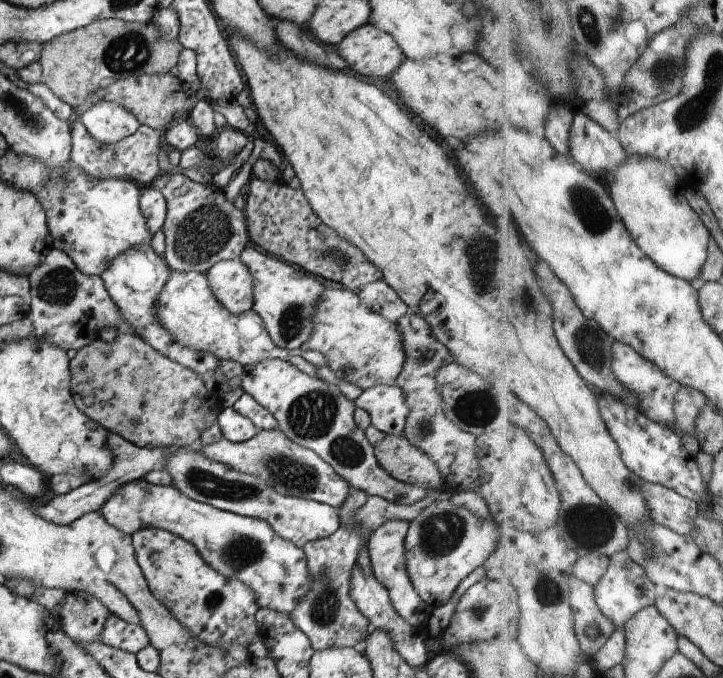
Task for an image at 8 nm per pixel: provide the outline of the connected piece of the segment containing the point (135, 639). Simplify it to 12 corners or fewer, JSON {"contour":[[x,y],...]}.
{"contour":[[108,614],[100,643],[134,655],[150,645],[140,624]]}

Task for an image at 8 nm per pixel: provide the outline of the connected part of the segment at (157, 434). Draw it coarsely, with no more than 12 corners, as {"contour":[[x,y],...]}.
{"contour":[[134,334],[69,362],[87,418],[138,447],[190,447],[223,410]]}

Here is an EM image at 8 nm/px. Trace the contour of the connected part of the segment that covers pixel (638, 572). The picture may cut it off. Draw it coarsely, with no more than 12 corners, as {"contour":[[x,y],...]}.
{"contour":[[629,550],[596,586],[618,627],[658,602],[658,586]]}

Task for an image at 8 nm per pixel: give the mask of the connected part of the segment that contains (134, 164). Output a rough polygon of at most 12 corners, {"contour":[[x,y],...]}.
{"contour":[[70,122],[71,160],[90,178],[145,188],[158,166],[162,130],[140,125],[114,144]]}

